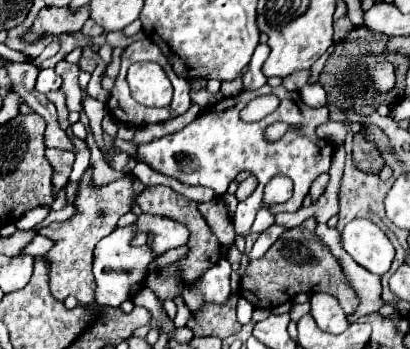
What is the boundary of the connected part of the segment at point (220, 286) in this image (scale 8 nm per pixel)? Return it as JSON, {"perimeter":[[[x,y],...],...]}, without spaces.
{"perimeter":[[[222,257],[213,268],[209,268],[197,280],[197,284],[183,290],[183,296],[185,296],[189,310],[191,312],[199,310],[201,304],[205,304],[205,302],[217,302],[217,304],[225,302],[231,294],[230,275],[231,265]]]}

